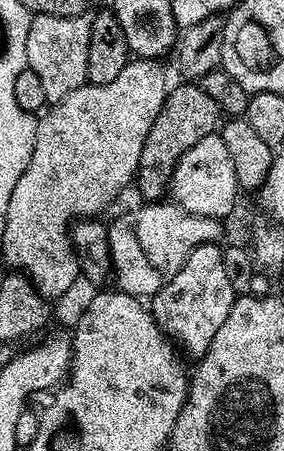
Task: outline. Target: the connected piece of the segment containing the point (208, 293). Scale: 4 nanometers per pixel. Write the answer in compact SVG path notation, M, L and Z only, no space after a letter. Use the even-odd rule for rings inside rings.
M207 243L198 245L192 250L186 257L186 265L182 265L182 269L178 269L178 273L174 273L174 277L157 295L151 296L150 310L156 318L160 330L185 356L199 357L206 353L206 349L210 349L210 341L214 341L214 333L218 333L222 321L226 321L226 313L230 313L232 303L237 297L238 292L232 288L230 276L226 274L223 250L216 243Z

